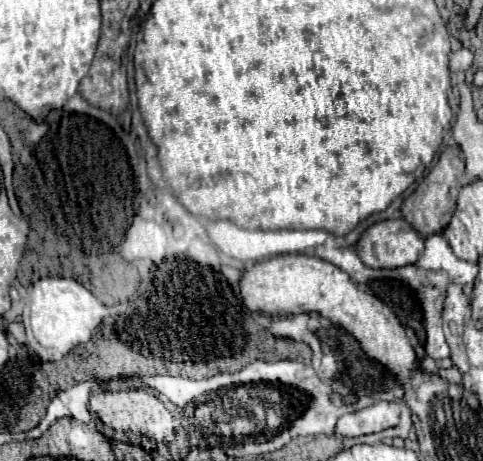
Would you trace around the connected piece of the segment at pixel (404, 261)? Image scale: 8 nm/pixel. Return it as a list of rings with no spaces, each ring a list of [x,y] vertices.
[[[388,219],[368,227],[356,251],[370,269],[394,269],[416,263],[424,241],[404,219]]]

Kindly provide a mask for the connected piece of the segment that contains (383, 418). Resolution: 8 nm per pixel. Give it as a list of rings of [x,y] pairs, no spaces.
[[[378,401],[360,411],[342,415],[336,425],[336,435],[358,437],[368,433],[378,433],[398,425],[398,415],[400,409],[396,401]]]

